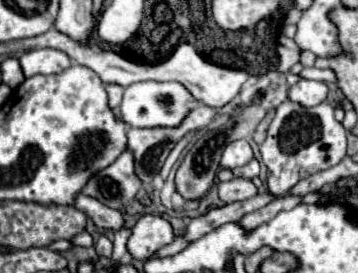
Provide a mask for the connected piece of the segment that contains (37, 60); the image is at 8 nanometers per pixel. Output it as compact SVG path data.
M36 49L20 57L20 67L24 77L32 75L52 75L52 73L62 73L72 65L72 59L58 49Z

